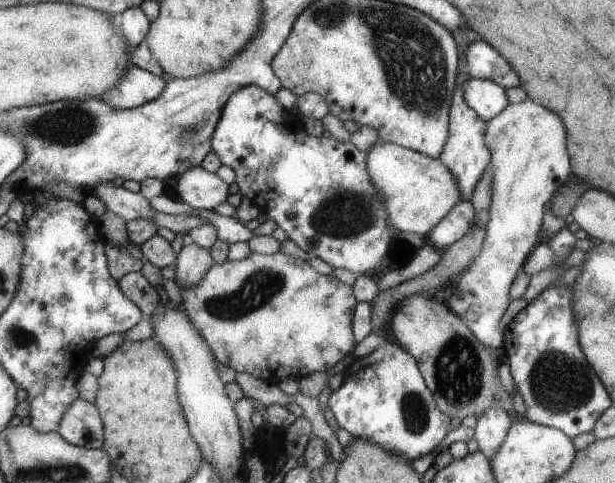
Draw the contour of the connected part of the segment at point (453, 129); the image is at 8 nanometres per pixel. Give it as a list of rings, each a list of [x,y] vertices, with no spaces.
[[[465,45],[463,47],[463,52],[461,52],[460,55],[460,74],[457,80],[457,86],[454,90],[449,118],[450,138],[446,143],[445,150],[438,156],[438,158],[443,161],[443,164],[446,164],[447,168],[450,168],[451,172],[456,176],[460,184],[460,189],[462,190],[463,201],[470,201],[475,185],[479,182],[479,179],[483,176],[483,171],[492,160],[492,152],[488,147],[485,135],[486,128],[488,127],[487,122],[479,116],[478,112],[475,112],[474,109],[470,107],[467,100],[464,98],[464,85],[469,78],[466,68],[468,64],[468,58],[466,57],[468,46],[469,45]]]

